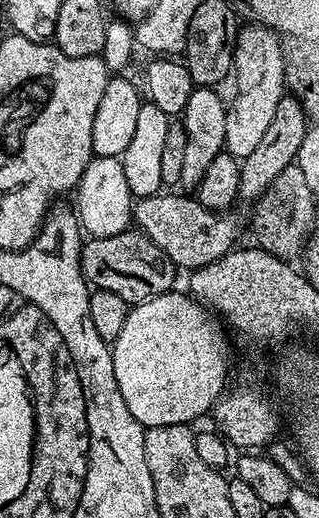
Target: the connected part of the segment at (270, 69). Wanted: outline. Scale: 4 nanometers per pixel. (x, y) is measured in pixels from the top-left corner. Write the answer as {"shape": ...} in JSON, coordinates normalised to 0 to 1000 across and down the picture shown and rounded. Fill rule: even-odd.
{"shape":[[[824,46],[768,48],[746,60],[740,97],[730,102],[730,156],[737,181],[708,203],[712,251],[702,255],[708,295],[765,309],[799,293],[850,239],[875,193],[893,185],[893,110],[865,60]]]}

